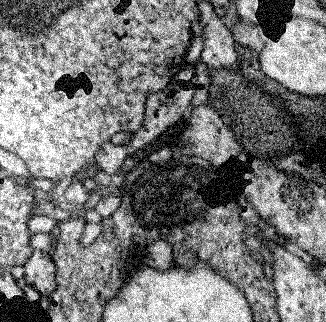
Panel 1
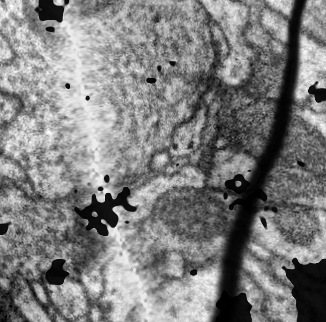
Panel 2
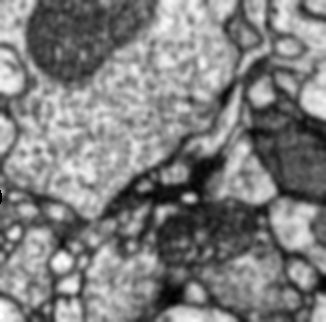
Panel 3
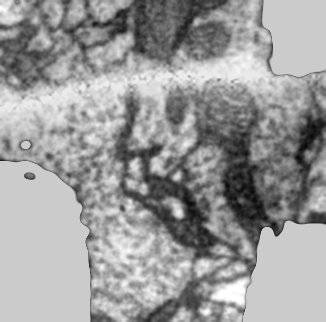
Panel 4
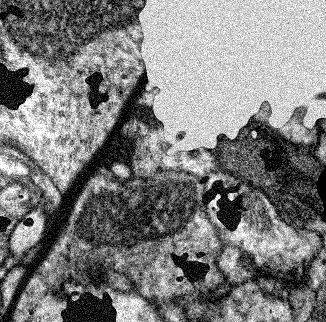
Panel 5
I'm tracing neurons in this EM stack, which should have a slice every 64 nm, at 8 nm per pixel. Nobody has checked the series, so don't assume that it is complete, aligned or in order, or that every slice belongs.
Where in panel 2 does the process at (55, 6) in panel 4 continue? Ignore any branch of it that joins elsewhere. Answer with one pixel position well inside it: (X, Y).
(279, 27)

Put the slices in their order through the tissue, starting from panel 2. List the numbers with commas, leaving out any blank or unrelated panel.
2, 1, 3, 5, 4

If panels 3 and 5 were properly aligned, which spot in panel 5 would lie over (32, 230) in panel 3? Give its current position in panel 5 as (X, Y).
(13, 185)

